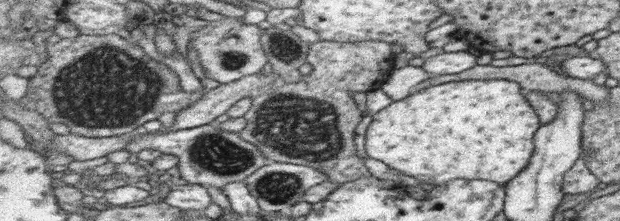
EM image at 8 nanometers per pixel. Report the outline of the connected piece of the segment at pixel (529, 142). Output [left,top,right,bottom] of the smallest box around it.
[365,80,543,186]

